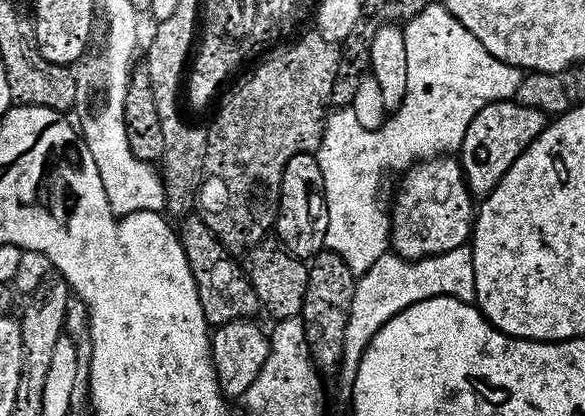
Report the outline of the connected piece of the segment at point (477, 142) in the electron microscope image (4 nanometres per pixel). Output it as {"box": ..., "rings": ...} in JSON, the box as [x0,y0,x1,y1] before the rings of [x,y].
{"box":[459,100,547,196],"rings":[[[516,100],[491,104],[475,116],[466,138],[459,147],[461,170],[465,173],[465,185],[474,196],[488,196],[501,183],[503,176],[511,172],[515,160],[539,140],[547,125],[547,116],[533,108],[520,106]]]}

